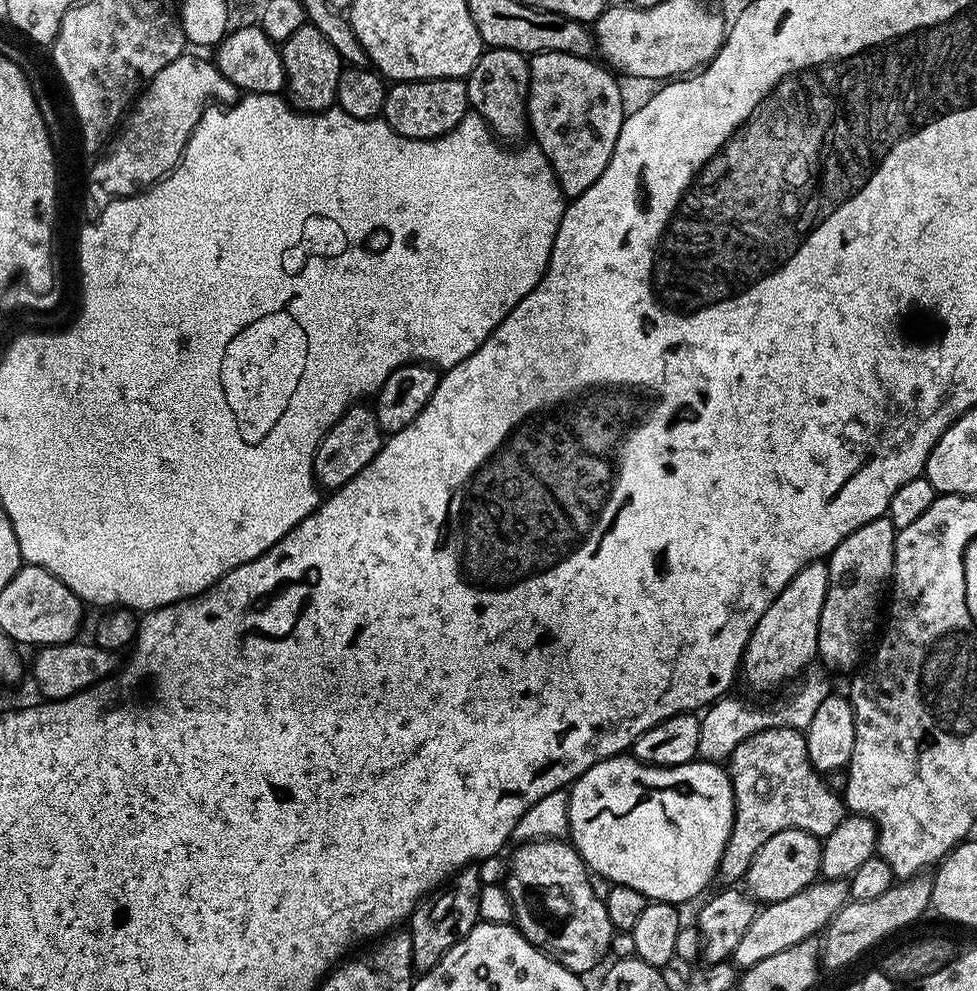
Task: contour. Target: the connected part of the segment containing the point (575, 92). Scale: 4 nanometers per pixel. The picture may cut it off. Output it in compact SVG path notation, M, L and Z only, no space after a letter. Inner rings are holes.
M537 52L529 59L528 62L528 126L530 136L533 136L535 147L542 150L542 154L546 154L546 158L550 162L550 166L556 175L556 181L560 187L560 191L565 197L575 198L583 194L586 190L590 190L590 186L594 186L594 182L598 182L598 178L602 178L602 170L606 170L606 166L610 162L610 158L614 154L614 146L618 142L618 134L622 130L622 122L626 115L626 107L624 108L624 96L620 93L621 81L603 63L597 62L595 59L587 56L571 56L565 52Z

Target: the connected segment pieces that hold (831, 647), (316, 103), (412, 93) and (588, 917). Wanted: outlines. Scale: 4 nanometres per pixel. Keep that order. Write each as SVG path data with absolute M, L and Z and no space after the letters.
M887 515L880 516L877 520L866 522L866 526L858 526L858 530L854 530L851 534L849 534L849 536L842 538L842 542L838 542L838 546L832 551L831 556L827 557L826 563L828 565L828 589L826 590L826 602L822 606L822 614L820 615L820 621L818 622L818 646L816 647L816 650L818 653L819 663L824 663L826 667L833 668L833 670L836 672L849 671L848 673L851 673L853 669L855 669L857 665L861 663L860 655L862 655L864 652L864 643L871 638L872 631L874 631L876 628L876 619L878 619L879 616L881 619L882 604L880 608L880 599L882 599L883 596L885 599L886 589L889 587L892 578L897 531L898 530L892 525L892 522L888 519Z
M306 22L298 30L294 30L290 38L284 40L280 57L284 63L286 96L293 108L302 112L325 112L336 104L342 61L321 30Z
M463 79L401 80L385 91L382 119L406 138L433 140L454 130L469 112L468 86Z
M560 838L530 840L519 845L520 849L508 864L508 881L502 887L508 892L512 903L512 918L515 927L541 952L547 952L553 960L572 972L585 974L600 964L600 959L609 955L612 946L613 926L606 914L604 901L598 898L590 869L578 855L571 843Z

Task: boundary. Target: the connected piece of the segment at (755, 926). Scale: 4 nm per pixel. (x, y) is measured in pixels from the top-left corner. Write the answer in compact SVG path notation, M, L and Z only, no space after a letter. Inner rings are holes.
M820 878L810 886L798 890L798 894L782 898L782 902L764 904L757 911L754 922L750 922L750 926L746 928L746 934L742 934L738 946L734 946L731 962L743 970L762 962L762 958L770 958L798 942L813 939L817 934L823 933L828 923L836 917L838 910L844 908L849 899L848 880Z

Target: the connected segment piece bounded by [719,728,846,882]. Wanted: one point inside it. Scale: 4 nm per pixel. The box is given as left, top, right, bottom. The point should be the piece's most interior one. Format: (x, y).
(776, 788)

